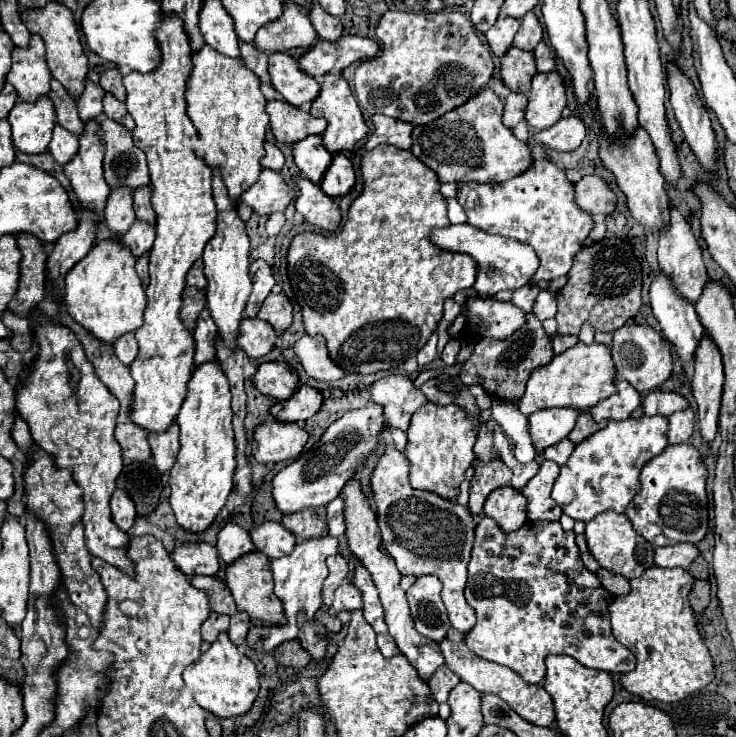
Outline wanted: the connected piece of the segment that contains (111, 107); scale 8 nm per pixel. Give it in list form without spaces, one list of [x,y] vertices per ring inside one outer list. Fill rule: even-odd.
[[[109,92],[103,96],[103,114],[105,114],[107,118],[111,118],[111,120],[123,124],[123,126],[127,126],[129,130],[133,130],[133,118],[131,118],[131,114],[127,112],[125,102],[117,100],[117,98],[115,98],[113,94],[109,94]]]

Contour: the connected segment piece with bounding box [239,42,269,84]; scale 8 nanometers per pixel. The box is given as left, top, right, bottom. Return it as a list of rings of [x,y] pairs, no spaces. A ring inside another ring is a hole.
[[[239,42],[239,50],[241,50],[241,58],[245,60],[245,64],[261,78],[263,84],[269,82],[269,72],[267,72],[267,52],[255,48],[255,42],[247,44],[247,42]]]

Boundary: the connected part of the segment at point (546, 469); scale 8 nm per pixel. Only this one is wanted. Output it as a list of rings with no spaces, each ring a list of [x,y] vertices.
[[[543,460],[539,472],[521,488],[527,498],[527,518],[529,520],[559,520],[563,514],[559,504],[551,498],[551,488],[559,476],[559,466],[551,460]]]

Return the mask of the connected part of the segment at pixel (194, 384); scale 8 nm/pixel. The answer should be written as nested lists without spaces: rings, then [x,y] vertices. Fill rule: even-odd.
[[[205,308],[199,314],[197,326],[193,330],[197,368],[193,372],[193,378],[189,380],[189,394],[177,414],[177,424],[181,432],[179,436],[181,450],[169,472],[169,486],[171,486],[169,502],[177,516],[179,526],[183,526],[189,532],[205,530],[215,520],[215,516],[223,508],[233,488],[235,440],[233,440],[233,428],[231,428],[231,420],[233,420],[231,392],[229,392],[229,382],[227,382],[227,376],[219,360],[213,360],[215,358],[215,344],[213,344],[215,336],[217,336],[215,322],[211,320]]]

